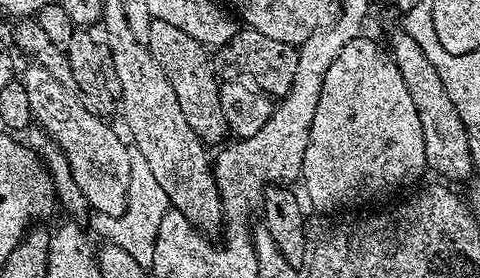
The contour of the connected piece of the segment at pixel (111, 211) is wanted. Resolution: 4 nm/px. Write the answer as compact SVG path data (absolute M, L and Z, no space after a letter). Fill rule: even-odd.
M34 63L27 64L25 74L20 74L19 80L23 87L27 87L27 99L31 102L31 111L36 124L42 125L49 132L48 140L58 145L71 167L71 175L75 175L75 183L79 183L79 191L83 191L86 206L90 210L98 209L106 213L109 219L115 219L123 210L127 201L127 183L129 182L129 150L130 146L121 142L121 137L101 117L96 117L87 109L83 102L76 96L74 90L63 87L47 71Z

